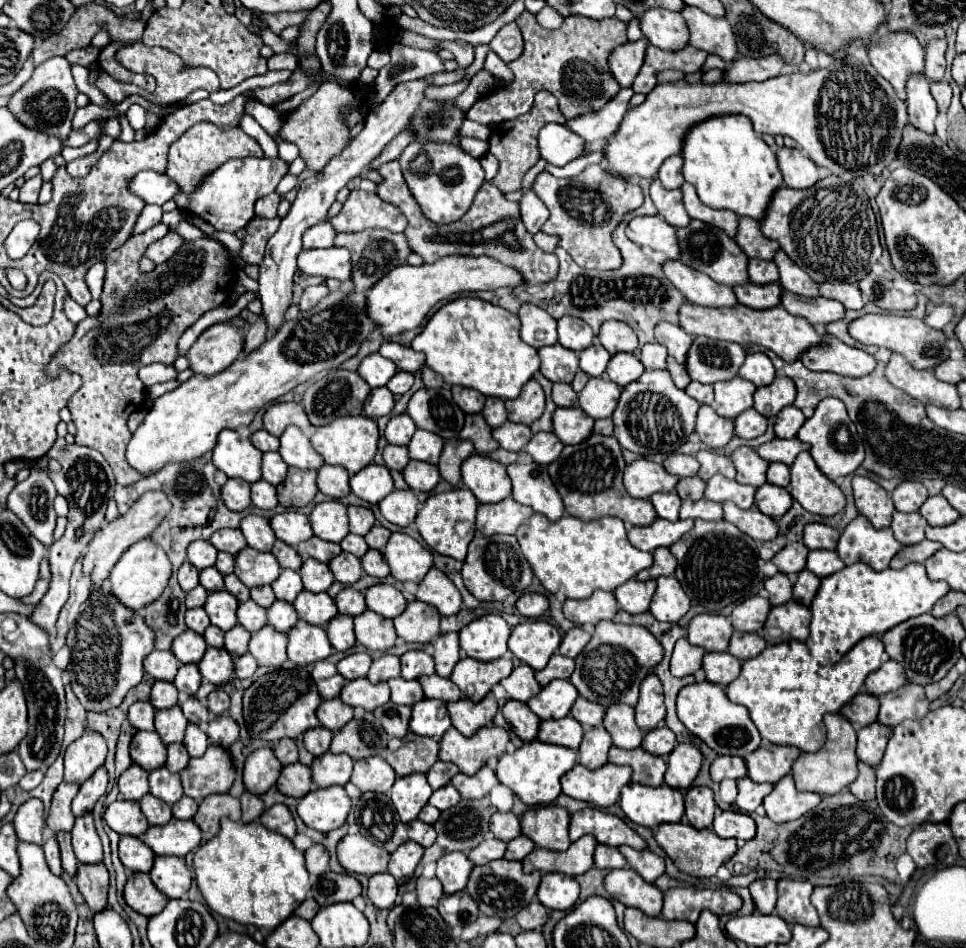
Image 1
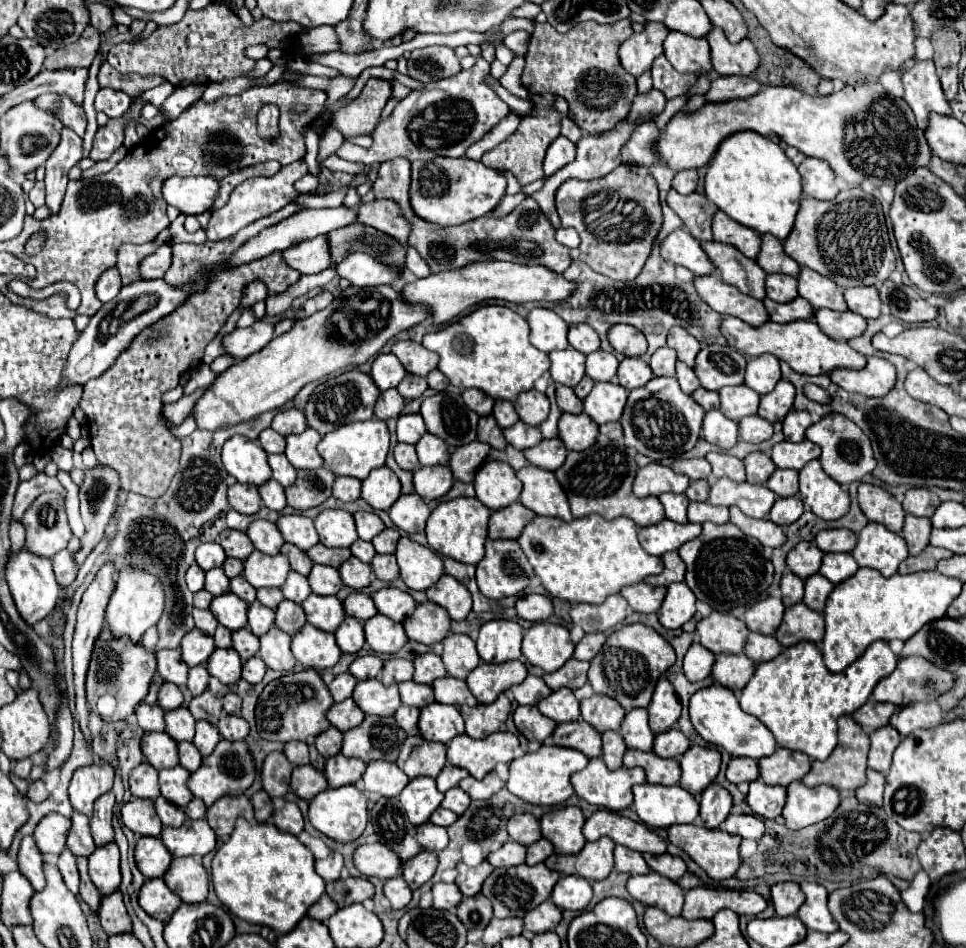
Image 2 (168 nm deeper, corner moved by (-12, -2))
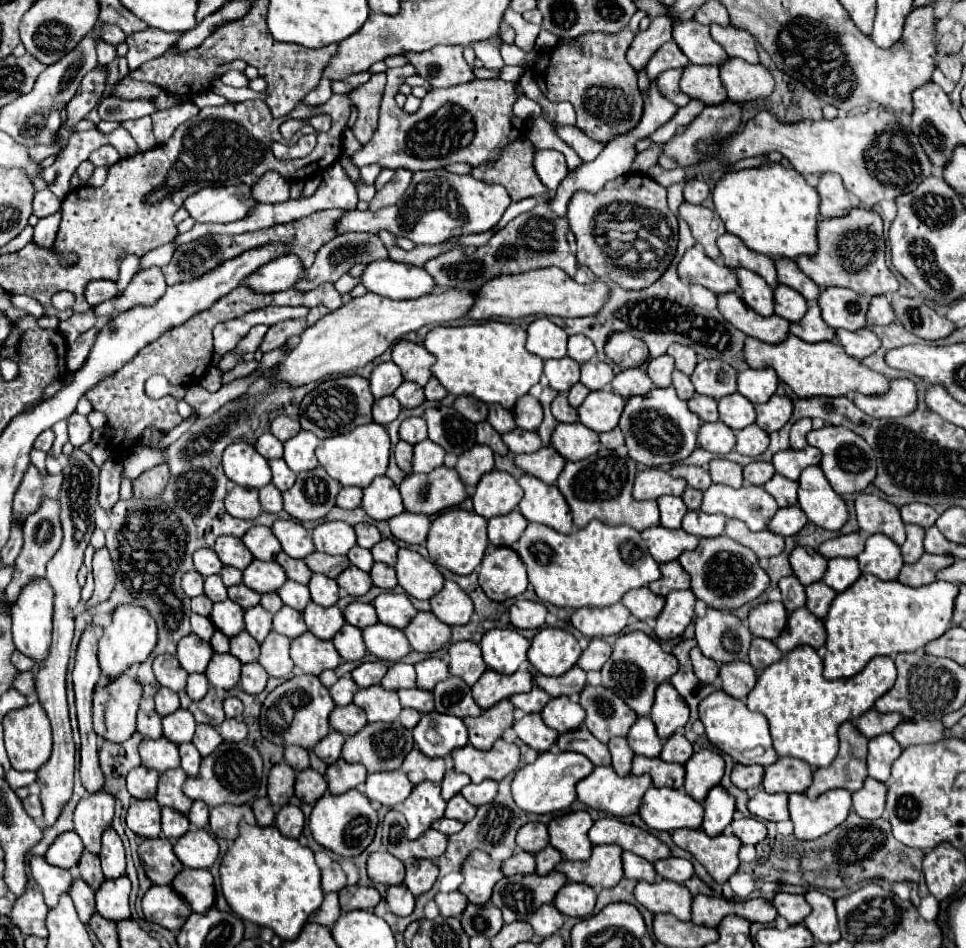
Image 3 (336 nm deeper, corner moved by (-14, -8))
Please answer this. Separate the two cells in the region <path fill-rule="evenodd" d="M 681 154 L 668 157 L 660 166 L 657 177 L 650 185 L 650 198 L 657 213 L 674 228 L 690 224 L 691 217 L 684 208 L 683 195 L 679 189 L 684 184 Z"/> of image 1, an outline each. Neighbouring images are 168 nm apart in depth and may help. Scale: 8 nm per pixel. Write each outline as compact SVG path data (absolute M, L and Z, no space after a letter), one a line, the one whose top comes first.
M681 154L672 155L662 163L657 174L657 179L668 190L678 189L684 184Z
M657 177L653 178L650 185L650 198L654 202L654 206L658 210L657 213L667 223L670 223L674 228L685 227L690 224L691 217L684 208L681 190L665 189Z

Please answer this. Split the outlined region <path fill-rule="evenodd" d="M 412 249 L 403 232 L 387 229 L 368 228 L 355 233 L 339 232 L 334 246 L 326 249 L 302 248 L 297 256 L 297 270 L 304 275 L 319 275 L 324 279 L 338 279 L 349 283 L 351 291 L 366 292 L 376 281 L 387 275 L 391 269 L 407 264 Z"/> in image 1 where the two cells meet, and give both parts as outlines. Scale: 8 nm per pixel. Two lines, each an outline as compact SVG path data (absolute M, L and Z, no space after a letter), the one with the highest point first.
M368 228L355 233L339 232L334 239L335 247L344 247L351 254L353 270L349 287L351 291L366 292L391 269L407 264L412 249L403 232Z
M344 247L302 248L297 256L297 270L300 274L332 277L348 284L353 270L351 254Z

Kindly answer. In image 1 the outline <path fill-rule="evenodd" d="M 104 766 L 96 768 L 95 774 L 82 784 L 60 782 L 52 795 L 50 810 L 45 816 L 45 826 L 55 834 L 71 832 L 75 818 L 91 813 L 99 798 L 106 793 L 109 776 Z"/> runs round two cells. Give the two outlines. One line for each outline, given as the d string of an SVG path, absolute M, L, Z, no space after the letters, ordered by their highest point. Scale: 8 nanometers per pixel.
M104 766L96 768L95 774L91 778L86 779L82 784L79 784L79 791L71 803L72 812L75 817L79 815L91 813L99 798L106 793L109 776L108 770Z
M60 782L52 795L50 810L45 816L45 826L55 834L59 831L71 832L75 823L75 816L72 812L71 803L77 795L79 786L73 782Z

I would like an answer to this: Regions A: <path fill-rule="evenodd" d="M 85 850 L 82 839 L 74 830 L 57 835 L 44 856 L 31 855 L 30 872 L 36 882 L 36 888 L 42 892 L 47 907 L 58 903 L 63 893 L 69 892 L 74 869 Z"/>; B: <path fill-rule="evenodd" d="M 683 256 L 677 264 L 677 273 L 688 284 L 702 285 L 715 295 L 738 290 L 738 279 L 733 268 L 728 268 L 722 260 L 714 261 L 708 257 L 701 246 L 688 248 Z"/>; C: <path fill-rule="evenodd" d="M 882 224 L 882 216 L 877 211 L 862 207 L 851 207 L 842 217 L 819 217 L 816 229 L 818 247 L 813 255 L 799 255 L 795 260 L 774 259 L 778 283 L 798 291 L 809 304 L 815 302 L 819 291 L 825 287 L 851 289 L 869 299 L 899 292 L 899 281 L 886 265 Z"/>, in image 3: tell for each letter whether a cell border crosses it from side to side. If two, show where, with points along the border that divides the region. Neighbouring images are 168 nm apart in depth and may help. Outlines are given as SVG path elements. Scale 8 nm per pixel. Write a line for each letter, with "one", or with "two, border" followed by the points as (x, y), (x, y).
A: two, border (43, 856), (52, 865), (71, 870)
B: one
C: two, border (795, 260), (795, 264), (821, 288)

